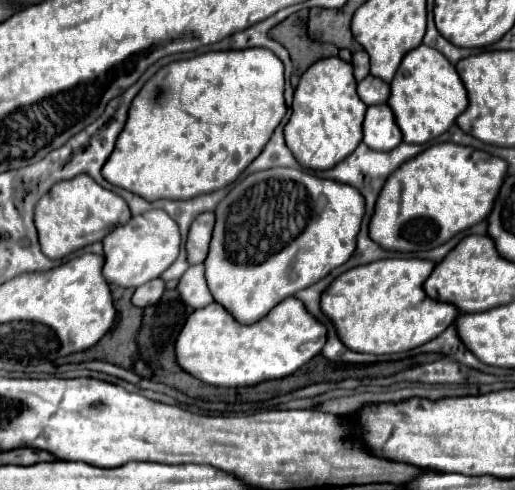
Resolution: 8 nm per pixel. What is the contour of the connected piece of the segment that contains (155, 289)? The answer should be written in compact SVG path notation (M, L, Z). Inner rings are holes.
M151 279L151 281L147 281L135 289L131 303L135 307L147 307L151 303L157 303L159 297L163 295L163 289L165 289L165 283L161 279Z

